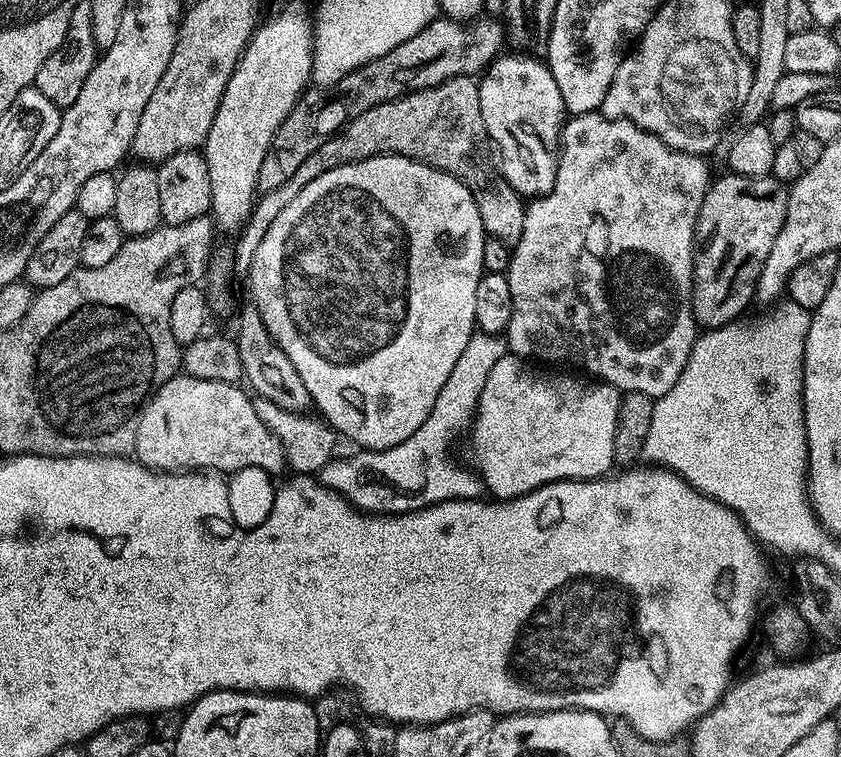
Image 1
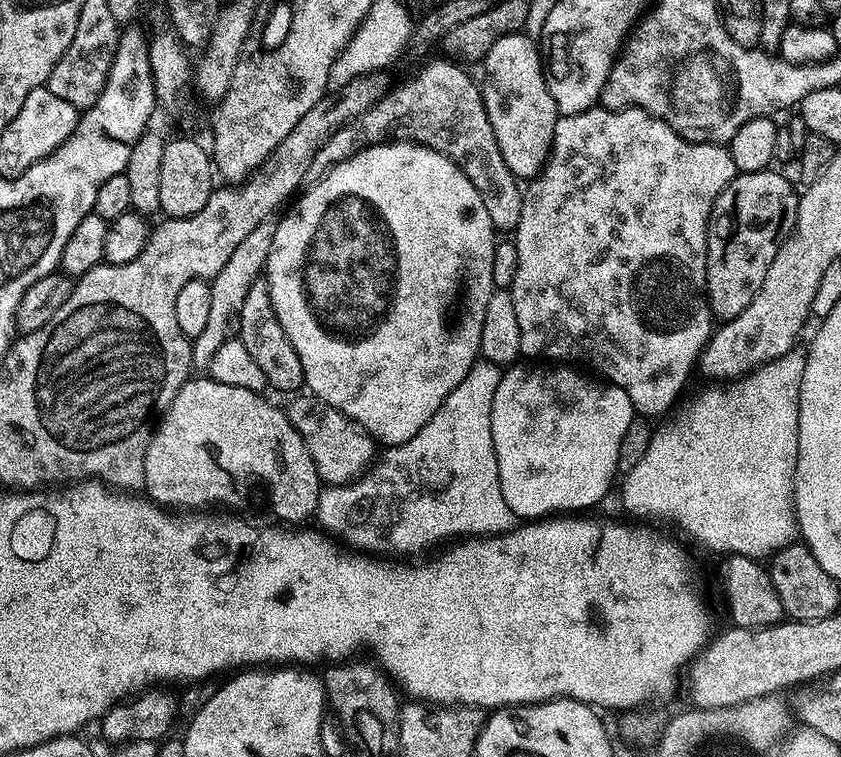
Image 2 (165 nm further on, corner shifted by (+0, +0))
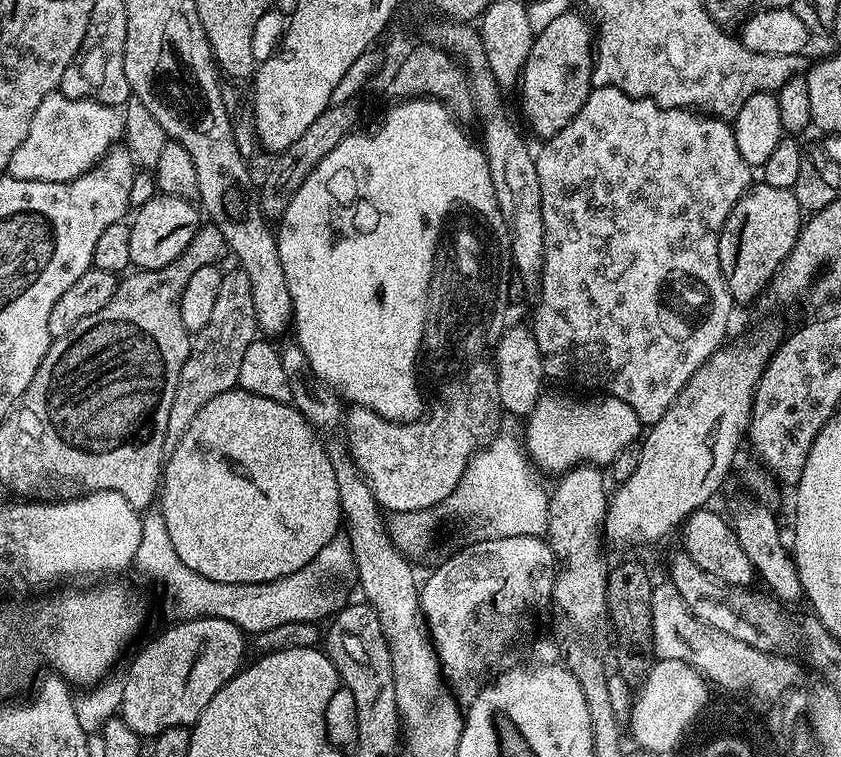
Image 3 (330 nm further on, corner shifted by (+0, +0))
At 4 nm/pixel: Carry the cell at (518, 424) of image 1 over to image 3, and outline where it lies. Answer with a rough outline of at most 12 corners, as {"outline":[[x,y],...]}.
{"outline":[[544,394],[524,444],[539,471],[608,466],[641,439],[607,394]]}

